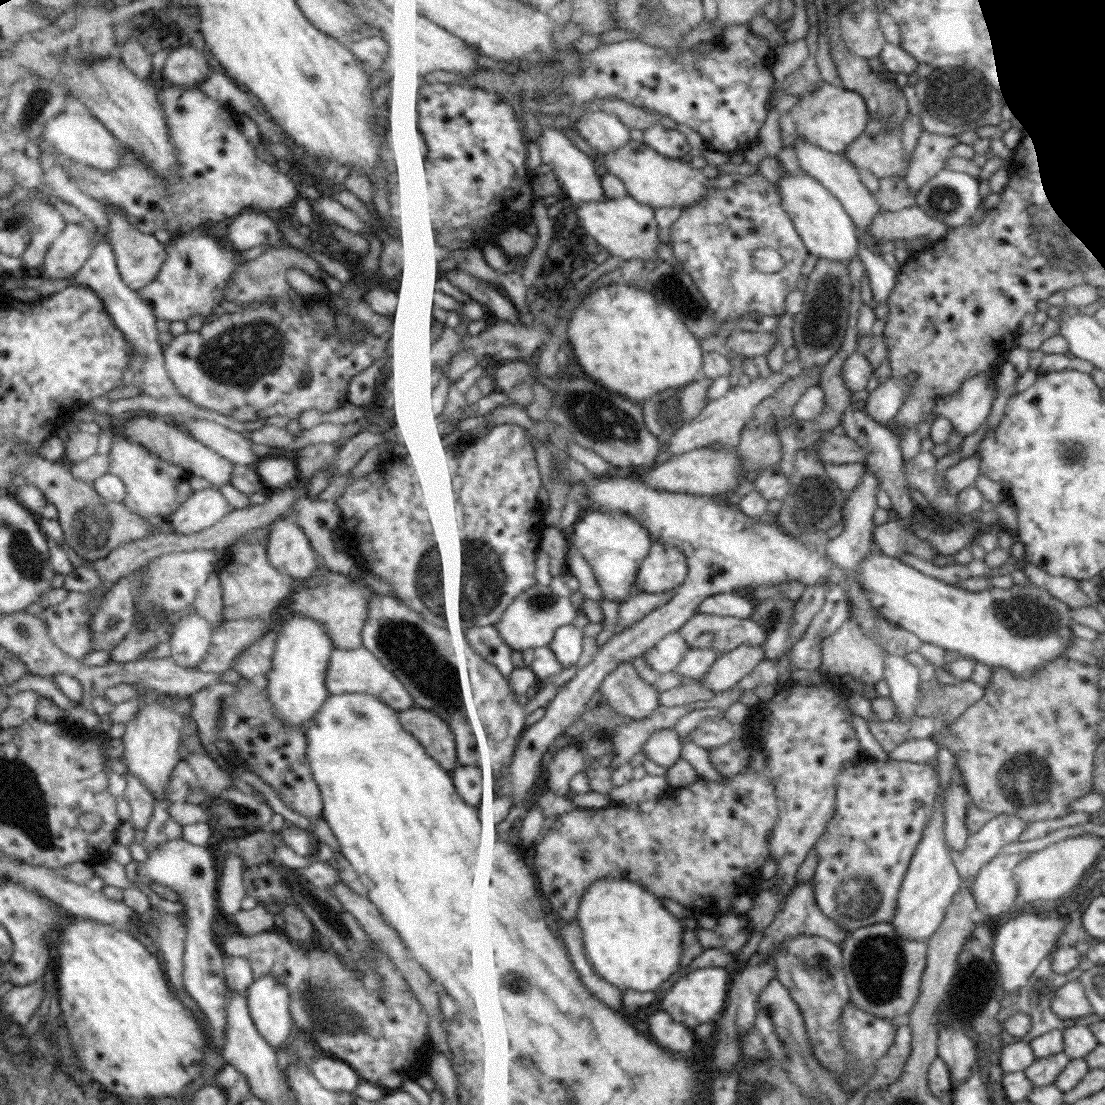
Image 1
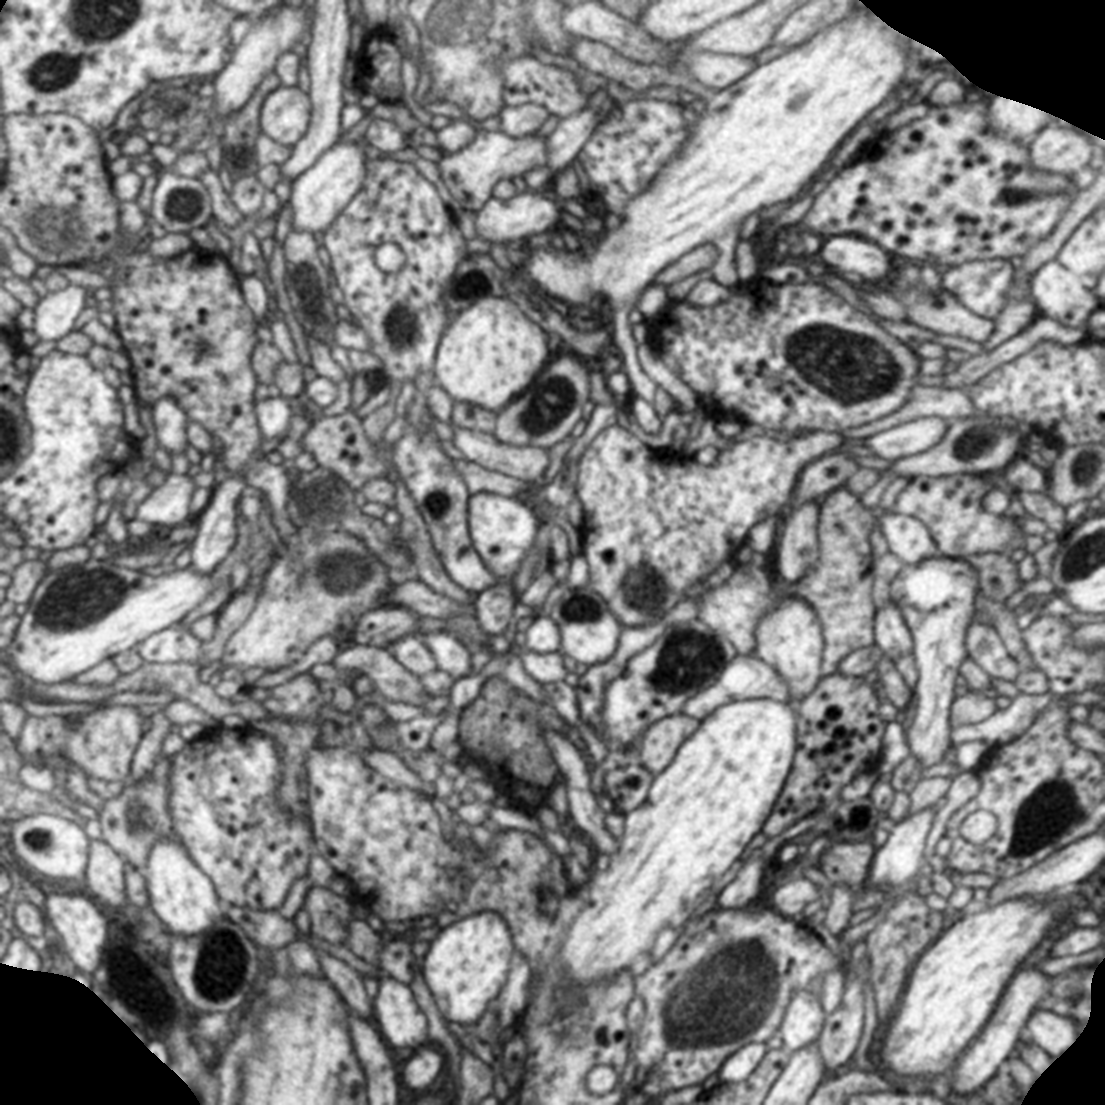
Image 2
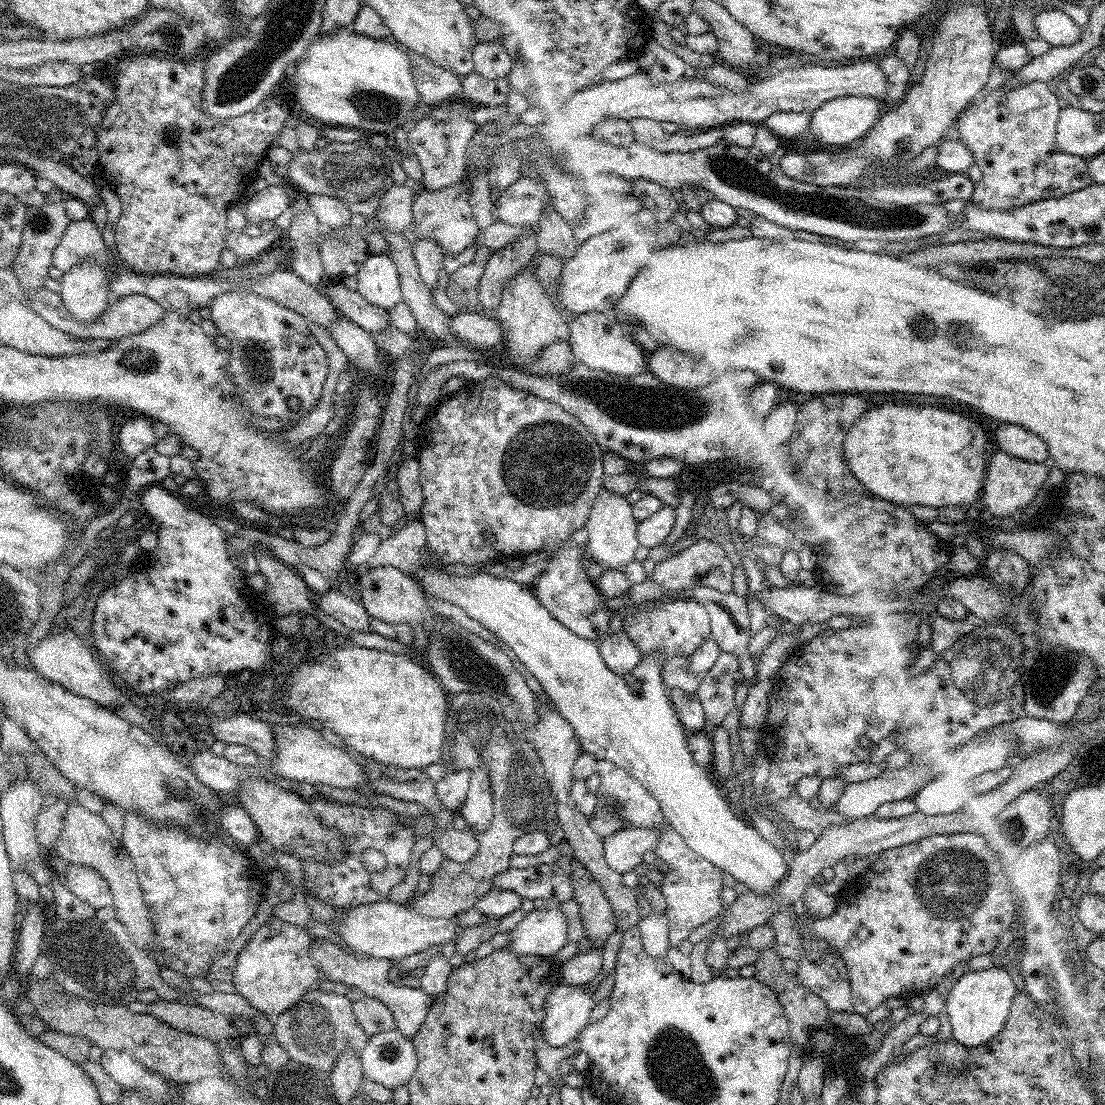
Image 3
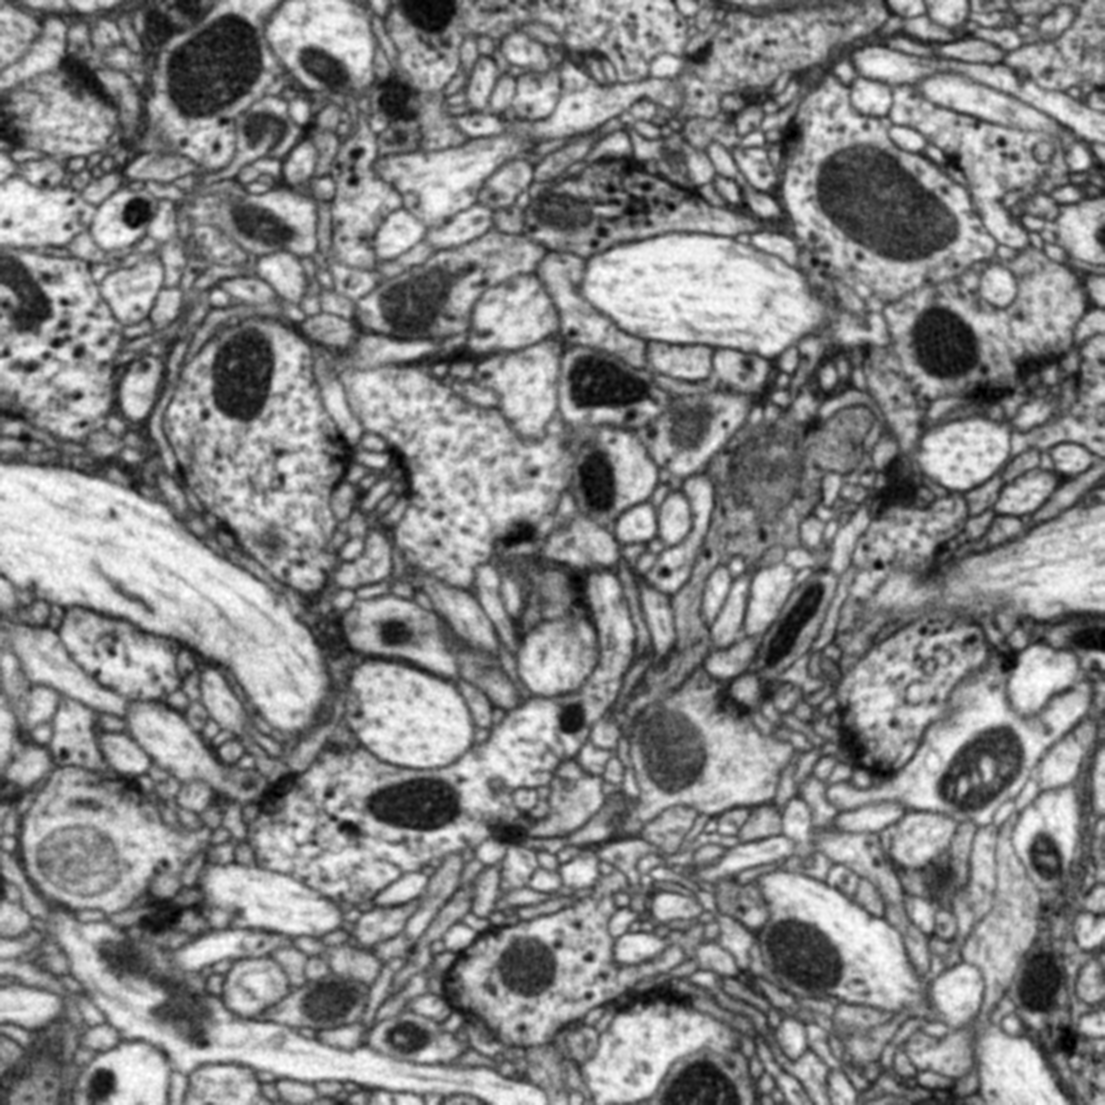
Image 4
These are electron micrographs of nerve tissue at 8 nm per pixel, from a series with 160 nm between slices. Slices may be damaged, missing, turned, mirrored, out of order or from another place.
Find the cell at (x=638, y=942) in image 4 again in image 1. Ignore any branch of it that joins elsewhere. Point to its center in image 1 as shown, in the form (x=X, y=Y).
(x=968, y=411)

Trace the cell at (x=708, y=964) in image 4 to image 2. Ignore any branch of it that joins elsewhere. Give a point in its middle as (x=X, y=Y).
(x=167, y=505)

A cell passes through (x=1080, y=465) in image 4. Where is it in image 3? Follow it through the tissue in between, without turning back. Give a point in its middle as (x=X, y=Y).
(x=1017, y=442)

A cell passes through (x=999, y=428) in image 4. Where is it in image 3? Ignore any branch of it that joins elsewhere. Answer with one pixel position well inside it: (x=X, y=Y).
(x=909, y=456)

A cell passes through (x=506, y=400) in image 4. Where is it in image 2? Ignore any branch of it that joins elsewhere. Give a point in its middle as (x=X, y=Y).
(x=732, y=612)

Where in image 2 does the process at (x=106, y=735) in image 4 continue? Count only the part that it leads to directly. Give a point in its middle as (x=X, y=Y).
(x=521, y=120)

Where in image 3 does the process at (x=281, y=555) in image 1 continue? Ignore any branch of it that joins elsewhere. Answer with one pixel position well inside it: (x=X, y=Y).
(x=483, y=334)

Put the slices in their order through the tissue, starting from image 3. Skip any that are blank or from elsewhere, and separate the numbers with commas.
3, 1, 2, 4

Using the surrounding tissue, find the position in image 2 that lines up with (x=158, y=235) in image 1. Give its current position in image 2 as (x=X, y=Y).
(x=955, y=260)

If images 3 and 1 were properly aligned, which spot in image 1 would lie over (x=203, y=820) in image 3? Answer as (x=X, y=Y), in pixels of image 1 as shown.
(x=661, y=122)

